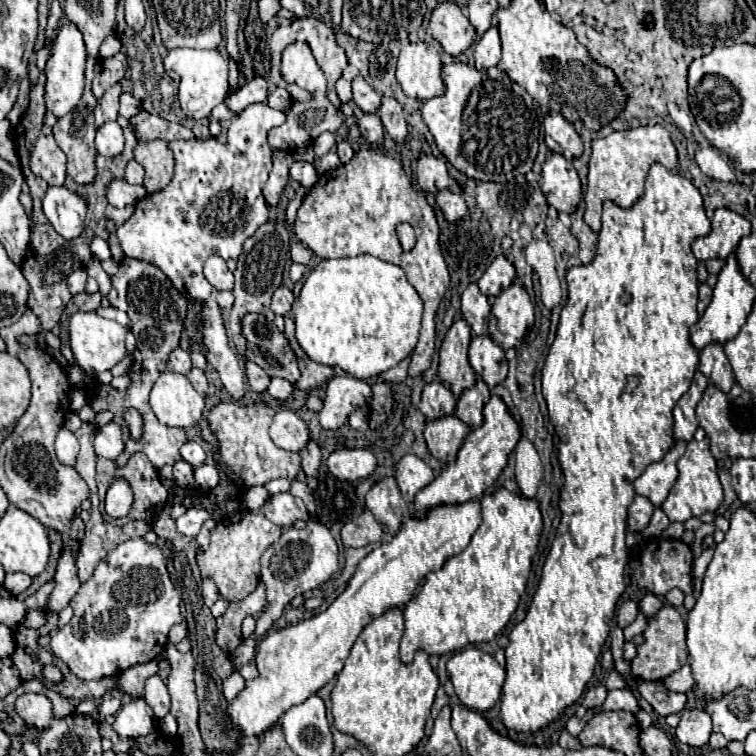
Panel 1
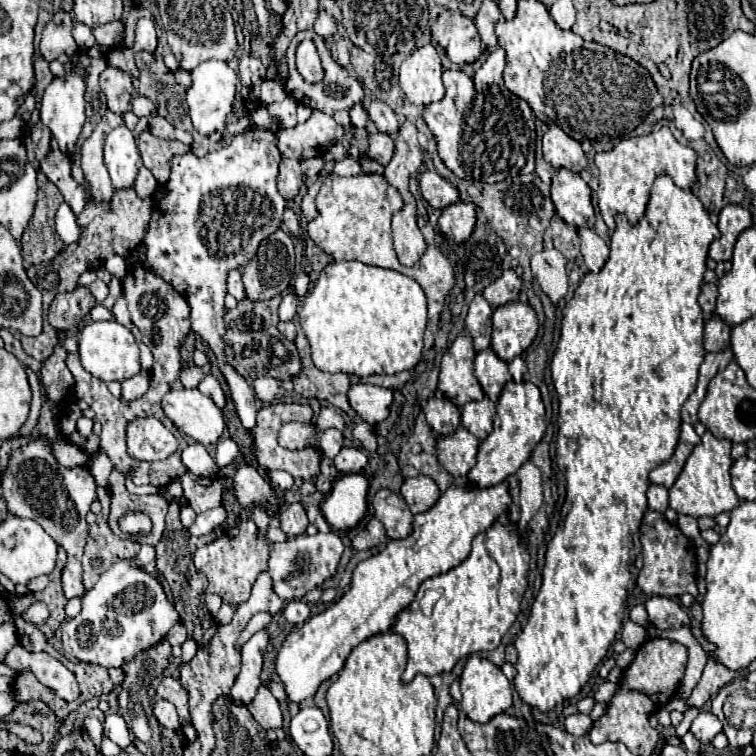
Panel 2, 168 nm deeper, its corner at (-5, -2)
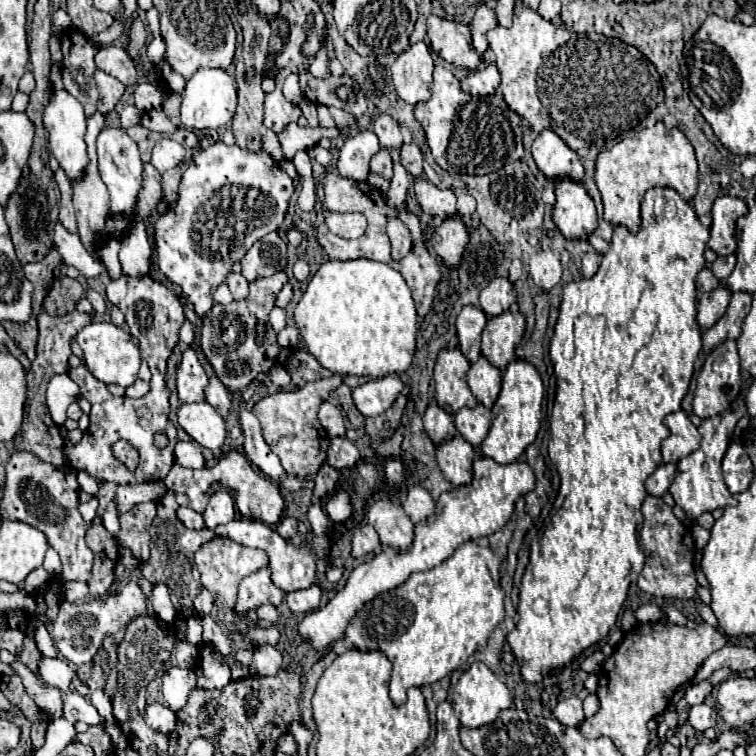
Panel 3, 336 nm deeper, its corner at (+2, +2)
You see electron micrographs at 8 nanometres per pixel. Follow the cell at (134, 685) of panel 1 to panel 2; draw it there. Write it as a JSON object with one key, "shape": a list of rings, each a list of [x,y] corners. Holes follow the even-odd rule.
{"shape":[[[162,677],[162,681],[158,683],[156,695],[162,699],[168,699],[176,705],[178,715],[180,715],[180,723],[182,725],[190,725],[190,713],[188,713],[188,693],[182,687],[180,679],[174,677]]]}

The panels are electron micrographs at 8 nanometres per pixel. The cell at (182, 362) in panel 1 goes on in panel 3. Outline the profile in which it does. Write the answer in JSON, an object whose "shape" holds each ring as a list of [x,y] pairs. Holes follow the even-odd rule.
{"shape":[[[189,347],[183,353],[183,361],[177,369],[177,391],[181,403],[193,403],[193,401],[205,401],[203,399],[203,389],[207,385],[207,375],[197,359],[195,351]]]}

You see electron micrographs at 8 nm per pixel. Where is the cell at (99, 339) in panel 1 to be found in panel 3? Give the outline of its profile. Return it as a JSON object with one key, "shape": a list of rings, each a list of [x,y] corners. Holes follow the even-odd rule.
{"shape":[[[91,321],[77,333],[77,343],[83,351],[83,359],[87,369],[103,383],[117,383],[121,387],[129,387],[139,373],[141,355],[139,349],[133,345],[131,335],[121,327],[107,323],[107,321]]]}

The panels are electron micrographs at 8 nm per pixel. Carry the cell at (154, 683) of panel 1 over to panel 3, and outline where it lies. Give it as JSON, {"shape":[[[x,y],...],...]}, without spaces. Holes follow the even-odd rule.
{"shape":[[[151,703],[147,705],[147,725],[155,731],[161,731],[165,735],[169,735],[175,727],[175,713],[167,707],[167,705],[161,705],[161,703]]]}

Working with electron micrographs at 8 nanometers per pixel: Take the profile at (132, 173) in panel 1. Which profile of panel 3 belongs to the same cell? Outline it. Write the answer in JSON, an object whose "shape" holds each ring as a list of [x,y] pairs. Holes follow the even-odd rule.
{"shape":[[[145,163],[143,187],[139,189],[139,199],[137,199],[137,215],[139,217],[149,215],[159,201],[161,201],[161,175],[151,163]]]}

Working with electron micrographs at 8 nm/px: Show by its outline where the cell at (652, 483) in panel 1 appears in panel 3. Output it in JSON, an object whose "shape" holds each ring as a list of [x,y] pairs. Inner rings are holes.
{"shape":[[[677,411],[665,417],[665,425],[669,427],[671,435],[661,445],[663,463],[677,463],[681,457],[687,457],[699,447],[701,435],[697,427],[689,421],[685,411]]]}

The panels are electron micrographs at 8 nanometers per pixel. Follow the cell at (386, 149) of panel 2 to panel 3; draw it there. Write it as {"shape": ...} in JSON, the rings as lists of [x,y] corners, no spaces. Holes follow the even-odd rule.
{"shape":[[[381,147],[379,153],[373,155],[371,159],[371,173],[377,173],[385,179],[393,177],[393,159],[391,159],[391,151],[387,151],[385,147]]]}

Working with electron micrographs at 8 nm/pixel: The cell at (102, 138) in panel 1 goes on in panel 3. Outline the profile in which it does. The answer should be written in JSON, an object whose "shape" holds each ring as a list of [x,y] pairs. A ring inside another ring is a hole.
{"shape":[[[105,127],[97,137],[97,155],[99,155],[99,173],[103,183],[111,193],[111,213],[131,215],[135,209],[135,197],[141,187],[143,163],[139,157],[137,143],[121,127]]]}

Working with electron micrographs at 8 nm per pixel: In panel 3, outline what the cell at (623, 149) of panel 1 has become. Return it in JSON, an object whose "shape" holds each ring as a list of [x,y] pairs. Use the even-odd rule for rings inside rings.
{"shape":[[[659,121],[655,127],[647,127],[601,151],[595,161],[595,183],[599,187],[605,211],[603,219],[611,225],[623,223],[631,233],[639,229],[639,203],[643,193],[651,187],[673,187],[685,201],[697,191],[697,159],[689,139],[679,131],[667,131]]]}

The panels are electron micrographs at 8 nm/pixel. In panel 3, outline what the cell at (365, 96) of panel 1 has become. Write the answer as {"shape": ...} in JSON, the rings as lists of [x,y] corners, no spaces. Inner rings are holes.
{"shape":[[[381,113],[377,115],[375,123],[373,123],[373,131],[375,135],[379,137],[379,143],[381,147],[387,147],[387,149],[399,149],[403,145],[403,137],[401,137],[401,131],[399,131],[399,125],[397,121],[387,115],[387,113]]]}

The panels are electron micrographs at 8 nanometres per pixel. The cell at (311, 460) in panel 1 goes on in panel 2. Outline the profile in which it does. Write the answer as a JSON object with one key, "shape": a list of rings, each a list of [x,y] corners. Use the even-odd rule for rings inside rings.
{"shape":[[[322,457],[322,463],[320,463],[320,475],[318,475],[318,481],[316,481],[316,489],[318,489],[320,493],[326,495],[326,493],[332,489],[332,483],[334,483],[338,477],[340,477],[340,473],[336,471],[332,459]]]}

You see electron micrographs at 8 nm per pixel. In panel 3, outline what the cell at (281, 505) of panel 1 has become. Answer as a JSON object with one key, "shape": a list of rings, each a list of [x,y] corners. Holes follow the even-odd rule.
{"shape":[[[285,515],[285,517],[281,517],[281,521],[279,521],[279,525],[277,525],[277,533],[283,537],[283,539],[291,539],[291,537],[295,537],[297,535],[297,517],[289,517],[289,515]]]}

